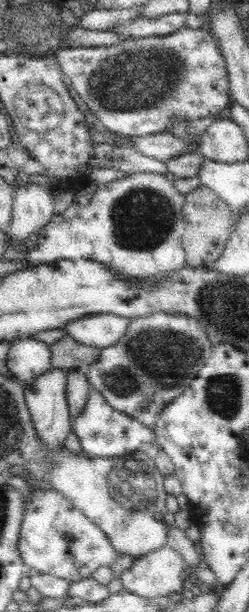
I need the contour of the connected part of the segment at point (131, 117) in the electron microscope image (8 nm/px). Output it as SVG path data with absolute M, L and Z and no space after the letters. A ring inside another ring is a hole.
M182 27L166 36L122 40L112 46L70 47L54 51L68 84L80 95L85 109L92 111L102 125L121 137L148 136L172 126L174 120L196 120L226 113L232 103L228 73L216 39L207 28Z

